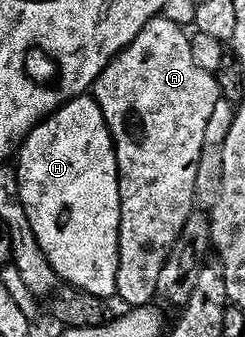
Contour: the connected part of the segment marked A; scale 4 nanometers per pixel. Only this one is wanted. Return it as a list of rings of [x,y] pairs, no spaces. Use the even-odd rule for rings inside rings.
[[[161,16],[148,20],[148,24],[144,24],[144,28],[140,28],[140,32],[136,32],[134,39],[103,68],[92,87],[92,96],[96,100],[96,104],[100,104],[100,112],[110,129],[110,139],[114,142],[114,155],[116,156],[116,164],[118,165],[120,224],[118,225],[116,294],[119,299],[122,297],[126,301],[125,305],[127,307],[145,306],[157,295],[156,280],[160,276],[160,268],[164,268],[166,254],[172,248],[176,236],[180,236],[180,228],[184,228],[184,220],[188,220],[188,216],[196,206],[194,185],[196,184],[197,164],[200,160],[202,145],[204,144],[204,134],[208,118],[212,116],[212,108],[216,108],[216,100],[220,95],[217,80],[215,80],[213,73],[196,64],[196,61],[192,58],[190,37],[191,35],[183,27],[172,24],[172,20]]]

